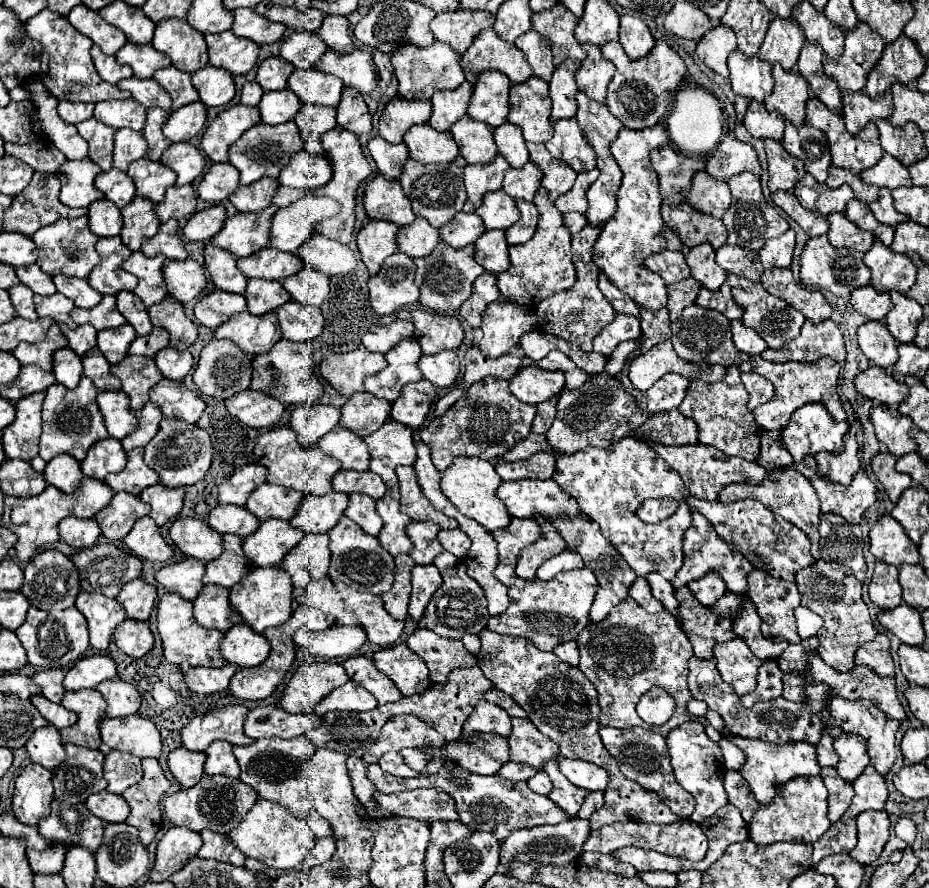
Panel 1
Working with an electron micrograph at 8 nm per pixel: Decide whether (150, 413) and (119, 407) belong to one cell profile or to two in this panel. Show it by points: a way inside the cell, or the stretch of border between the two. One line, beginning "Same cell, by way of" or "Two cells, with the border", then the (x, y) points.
Two cells, with the border (121, 441), (125, 436), (136, 430), (138, 419), (133, 414), (134, 411)

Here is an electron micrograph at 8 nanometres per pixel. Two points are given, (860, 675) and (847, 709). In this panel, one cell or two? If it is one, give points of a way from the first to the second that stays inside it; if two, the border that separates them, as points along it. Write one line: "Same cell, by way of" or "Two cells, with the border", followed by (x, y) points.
Two cells, with the border (830, 697), (841, 695), (847, 697), (848, 699), (862, 698), (872, 700), (888, 717), (900, 721)

